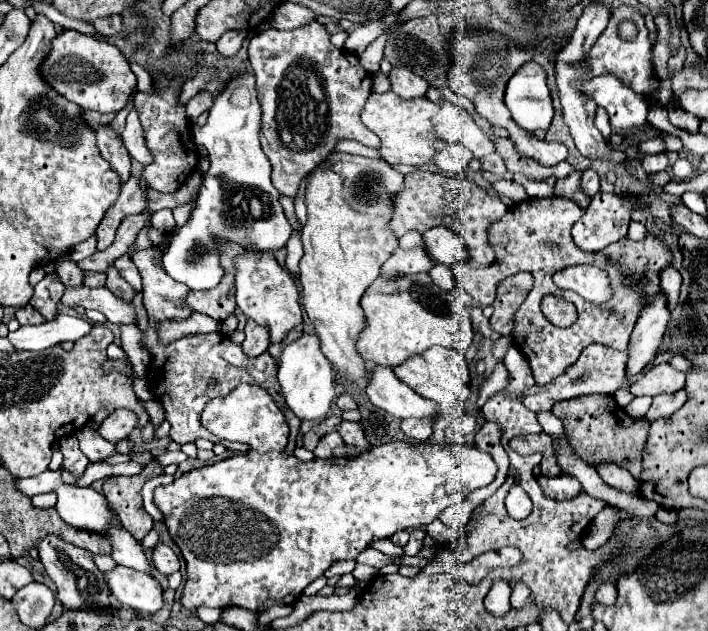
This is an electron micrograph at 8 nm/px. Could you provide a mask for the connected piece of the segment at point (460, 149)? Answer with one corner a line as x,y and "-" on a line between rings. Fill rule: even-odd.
450,145
436,153
432,165
444,175
460,175
474,155
464,145

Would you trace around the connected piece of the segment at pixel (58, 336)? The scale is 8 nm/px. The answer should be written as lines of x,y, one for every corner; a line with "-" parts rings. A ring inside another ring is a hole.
58,315
54,321
40,325
24,325
14,333
8,333
10,343
16,349
44,351
62,341
78,341
92,331
92,323
84,317
74,315

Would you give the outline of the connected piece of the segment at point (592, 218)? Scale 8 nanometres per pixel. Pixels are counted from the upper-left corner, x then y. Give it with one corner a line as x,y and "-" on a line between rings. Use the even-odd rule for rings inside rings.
596,193
584,213
584,217
572,227
572,237
574,243
580,245
584,251
600,251
606,245
626,237
628,231
628,221
632,211
642,211
646,209
646,203
640,201
634,195
616,195
616,193

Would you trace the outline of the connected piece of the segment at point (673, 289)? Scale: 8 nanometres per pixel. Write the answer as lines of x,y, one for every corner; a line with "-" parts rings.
670,265
660,273
660,288
667,298
667,308
671,313
678,302
682,276
679,271

